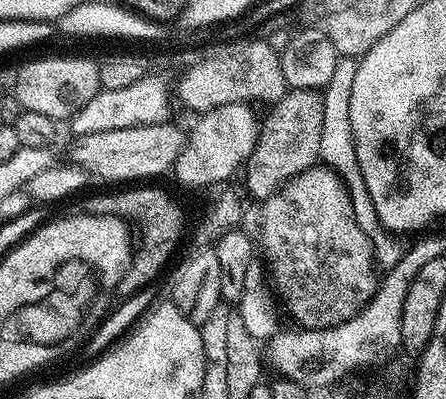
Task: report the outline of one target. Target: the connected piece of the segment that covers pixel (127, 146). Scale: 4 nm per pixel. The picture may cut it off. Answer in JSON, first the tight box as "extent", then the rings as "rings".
{"extent":[72,122,188,182],"rings":[[[173,122],[152,125],[137,125],[135,128],[108,130],[107,133],[88,133],[78,140],[79,144],[72,156],[73,163],[83,164],[95,172],[102,180],[130,180],[126,182],[146,182],[149,176],[162,176],[171,171],[178,161],[188,141],[187,133],[181,132]]]}

